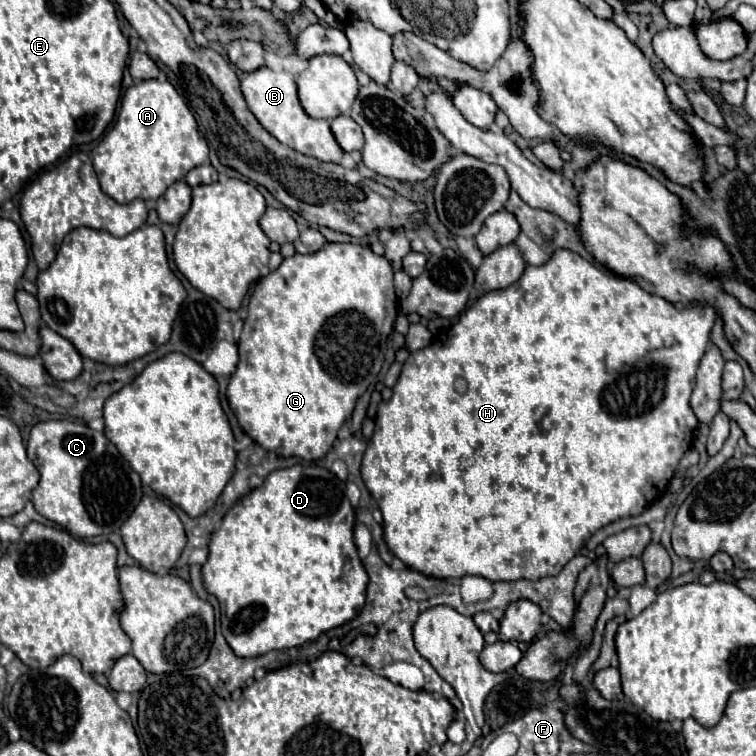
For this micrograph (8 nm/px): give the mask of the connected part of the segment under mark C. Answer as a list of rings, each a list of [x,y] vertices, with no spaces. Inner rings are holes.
[[[37,423],[27,441],[27,457],[41,473],[41,481],[33,489],[37,513],[61,525],[73,537],[85,539],[119,531],[143,497],[139,475],[103,433],[89,429],[85,423]]]

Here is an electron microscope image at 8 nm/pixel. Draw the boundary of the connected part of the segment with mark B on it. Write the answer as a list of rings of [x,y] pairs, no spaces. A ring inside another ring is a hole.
[[[259,67],[257,71],[249,73],[241,81],[241,91],[245,95],[245,101],[251,109],[251,113],[257,117],[257,121],[283,145],[315,157],[319,161],[329,161],[329,163],[339,163],[343,157],[343,149],[333,137],[333,131],[329,127],[327,119],[313,119],[305,113],[305,109],[299,103],[297,97],[297,85],[295,77],[287,71],[271,71],[267,67]]]

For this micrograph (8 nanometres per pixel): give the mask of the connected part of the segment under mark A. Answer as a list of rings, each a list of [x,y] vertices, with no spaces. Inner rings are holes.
[[[149,79],[125,91],[117,121],[113,129],[101,137],[91,159],[101,189],[117,203],[129,203],[133,199],[155,201],[171,183],[181,181],[187,169],[207,163],[209,147],[197,131],[191,109],[175,87],[169,81]]]

